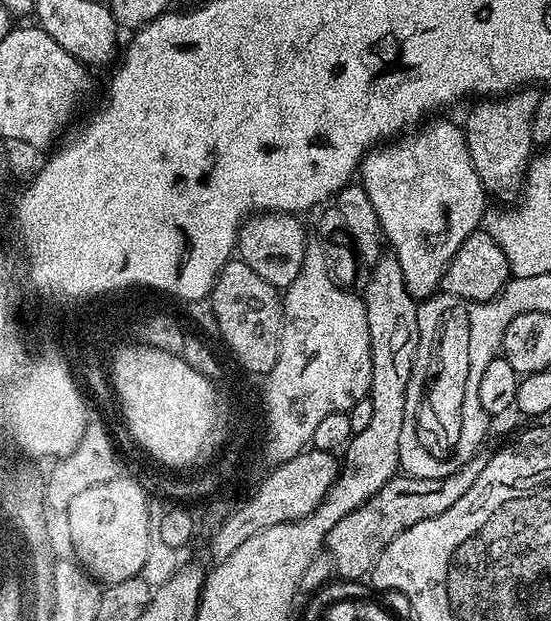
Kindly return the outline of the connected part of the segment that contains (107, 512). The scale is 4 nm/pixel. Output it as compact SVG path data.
M119 475L110 482L102 482L89 487L76 495L64 510L66 529L70 532L70 541L74 544L73 556L79 565L103 586L124 583L124 579L132 579L141 574L144 559L148 559L148 547L152 540L152 517L150 521L150 505L146 502L148 493L143 482Z

